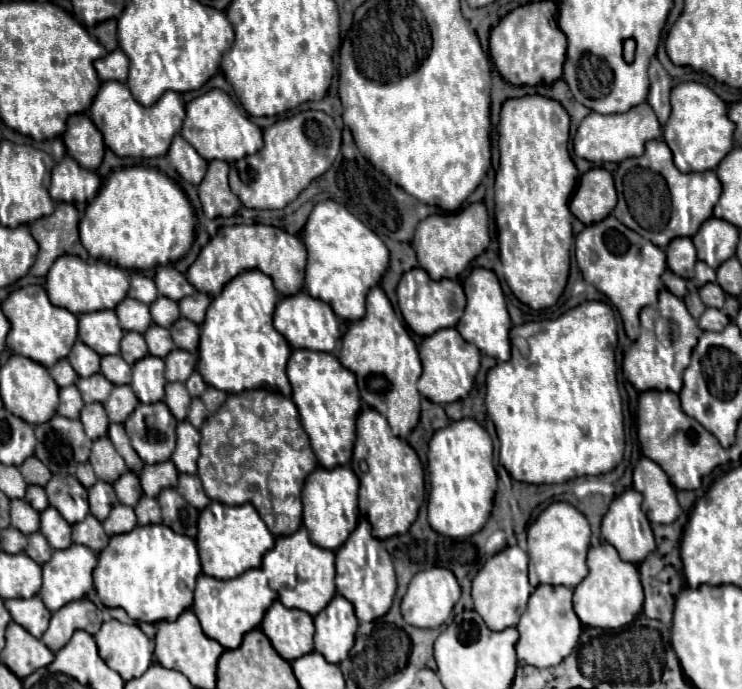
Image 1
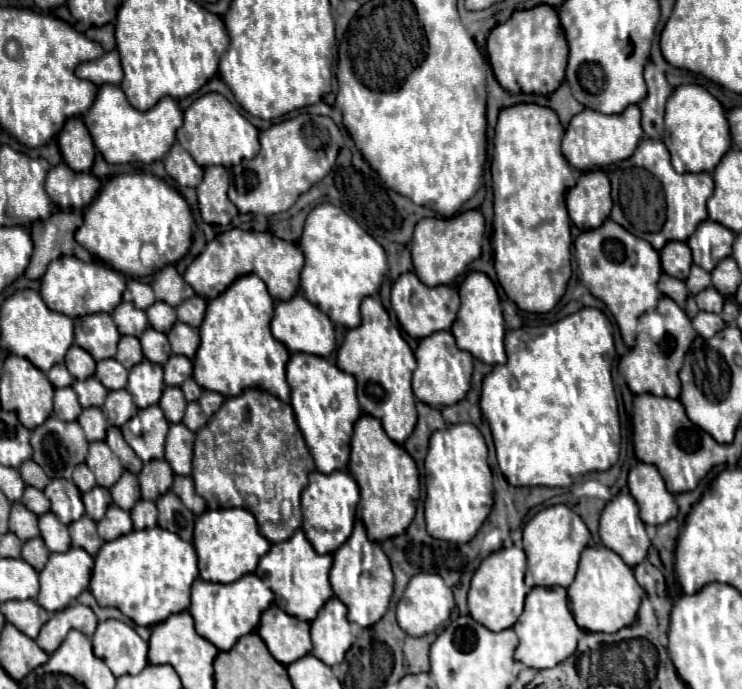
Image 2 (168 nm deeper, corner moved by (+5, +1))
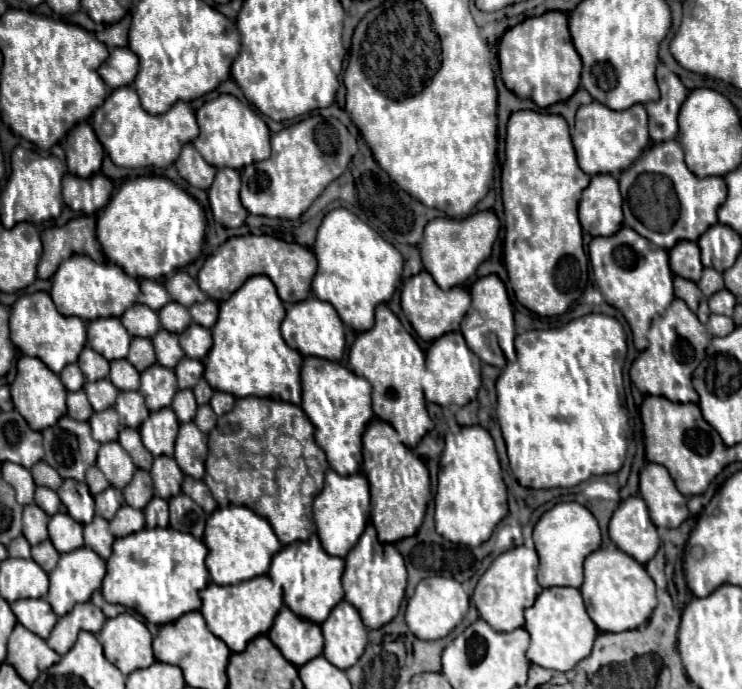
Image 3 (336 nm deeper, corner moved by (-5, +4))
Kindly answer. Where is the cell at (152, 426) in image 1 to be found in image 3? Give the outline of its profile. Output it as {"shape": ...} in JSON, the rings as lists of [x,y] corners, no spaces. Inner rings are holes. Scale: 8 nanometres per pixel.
{"shape":[[[170,408],[150,412],[150,418],[140,426],[142,442],[154,456],[172,456],[174,454],[174,440],[178,434],[178,418]]]}

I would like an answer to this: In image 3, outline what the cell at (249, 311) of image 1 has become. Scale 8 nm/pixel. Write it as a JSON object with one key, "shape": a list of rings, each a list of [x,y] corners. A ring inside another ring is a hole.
{"shape":[[[266,276],[248,278],[226,302],[220,304],[218,322],[212,328],[214,346],[204,358],[204,378],[214,390],[234,394],[236,398],[280,398],[282,402],[300,404],[300,366],[302,354],[286,346],[280,324],[284,304],[274,284]]]}

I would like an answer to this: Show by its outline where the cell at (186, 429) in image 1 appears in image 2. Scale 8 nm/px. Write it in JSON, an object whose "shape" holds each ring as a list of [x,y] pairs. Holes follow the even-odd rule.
{"shape":[[[182,423],[170,425],[168,445],[166,445],[166,461],[172,465],[174,473],[190,475],[192,449],[194,449],[194,433]]]}

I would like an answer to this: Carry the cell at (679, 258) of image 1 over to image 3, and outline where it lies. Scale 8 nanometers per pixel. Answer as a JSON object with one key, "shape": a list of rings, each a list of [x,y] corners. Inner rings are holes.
{"shape":[[[678,242],[674,250],[670,250],[670,268],[676,276],[698,282],[702,276],[702,262],[700,262],[700,250],[696,242]]]}

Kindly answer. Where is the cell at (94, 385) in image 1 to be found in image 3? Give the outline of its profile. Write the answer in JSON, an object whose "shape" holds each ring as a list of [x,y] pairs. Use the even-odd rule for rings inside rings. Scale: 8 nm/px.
{"shape":[[[104,378],[102,382],[86,382],[84,392],[96,412],[102,412],[102,410],[114,406],[116,396],[118,396],[118,388],[108,378]]]}

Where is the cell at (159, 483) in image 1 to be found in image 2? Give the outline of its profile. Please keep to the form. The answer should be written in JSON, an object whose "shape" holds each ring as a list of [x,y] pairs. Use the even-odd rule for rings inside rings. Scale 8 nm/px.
{"shape":[[[156,459],[156,461],[148,461],[144,463],[140,475],[140,489],[142,489],[142,499],[148,501],[156,501],[160,497],[160,493],[166,493],[174,481],[174,473],[172,467],[168,465],[168,461],[164,459]]]}

